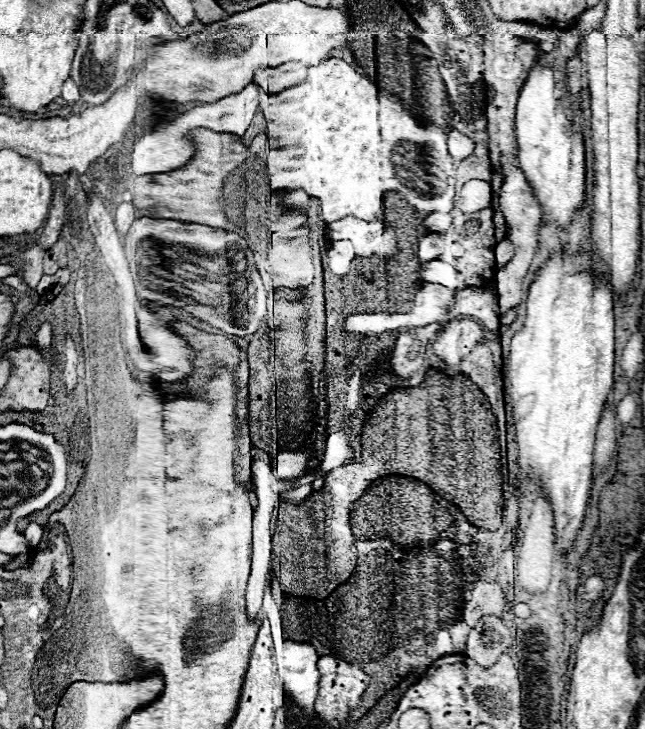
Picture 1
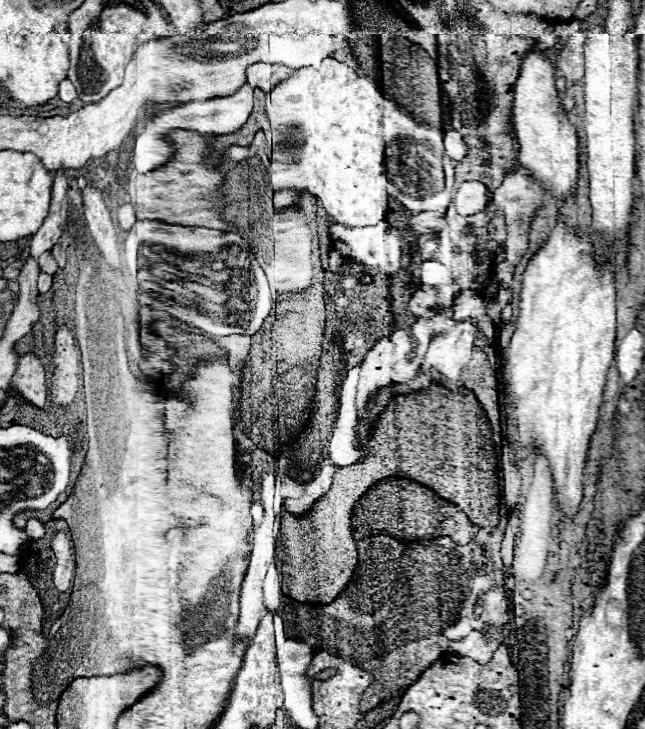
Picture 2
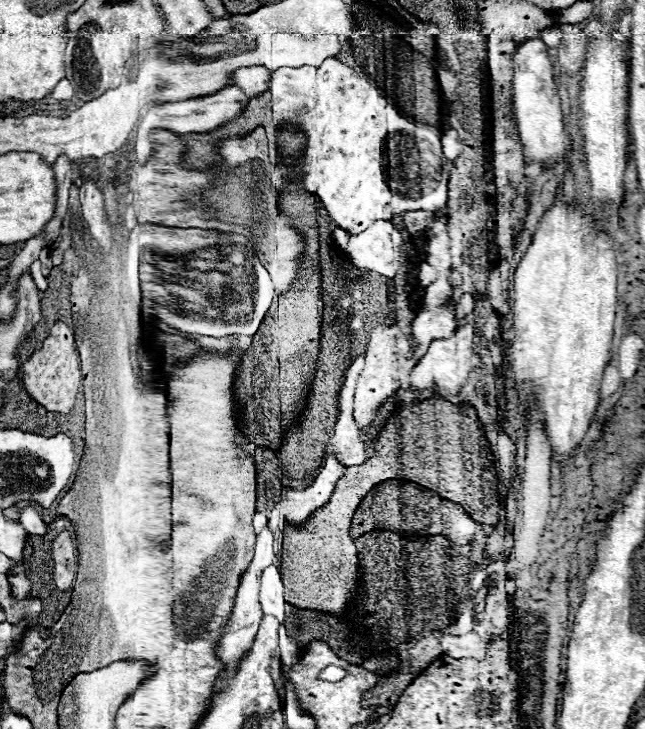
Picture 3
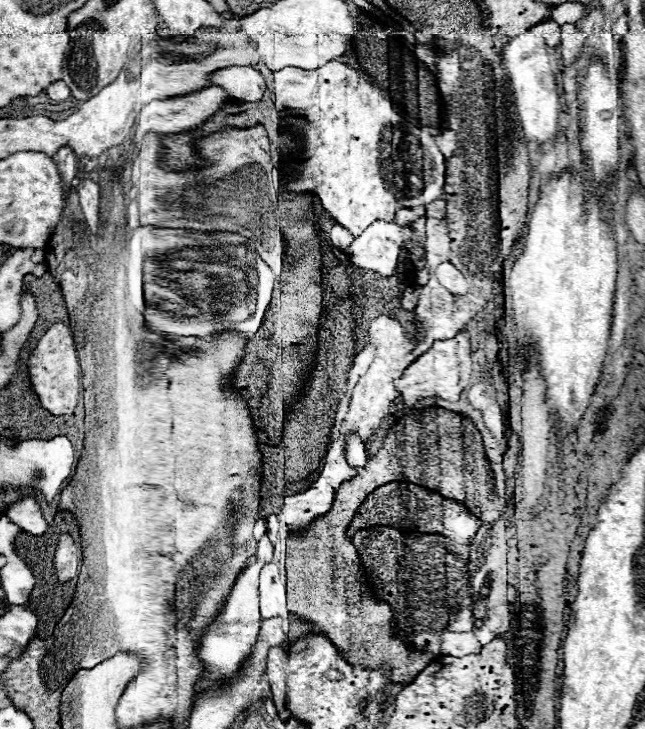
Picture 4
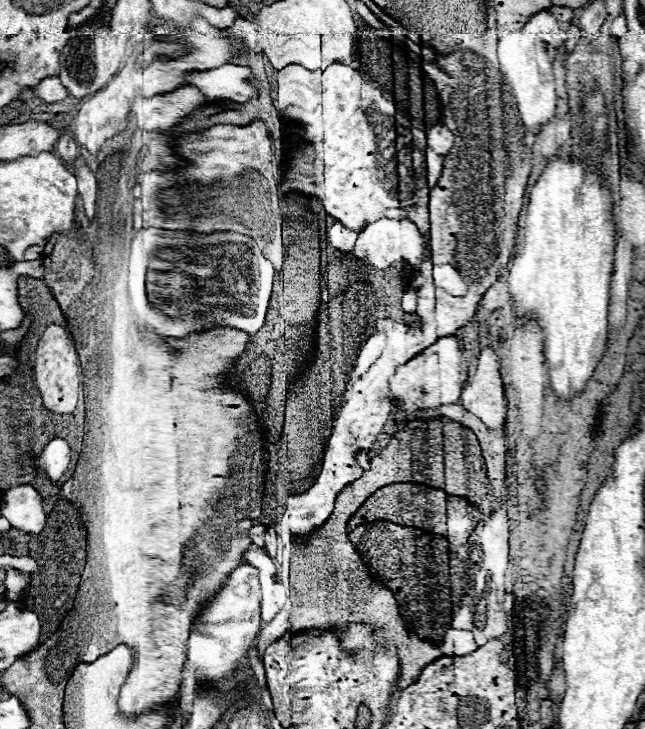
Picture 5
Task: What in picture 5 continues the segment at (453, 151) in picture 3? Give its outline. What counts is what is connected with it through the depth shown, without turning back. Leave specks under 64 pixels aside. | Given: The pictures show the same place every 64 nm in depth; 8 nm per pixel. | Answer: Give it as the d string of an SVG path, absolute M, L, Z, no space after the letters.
M432 124L430 126L430 132L426 132L428 136L428 146L436 152L436 154L448 154L452 144L454 144L454 134L442 126L442 124Z

